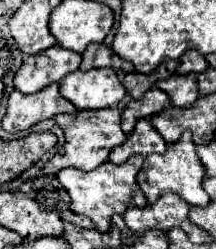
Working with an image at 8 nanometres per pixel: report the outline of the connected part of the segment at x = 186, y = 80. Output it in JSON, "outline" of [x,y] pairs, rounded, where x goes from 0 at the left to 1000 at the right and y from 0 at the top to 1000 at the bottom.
{"outline":[[[801,297],[764,321],[736,321],[727,353],[773,369],[773,386],[792,394],[792,418],[829,426],[829,434],[884,426],[884,410],[903,410],[921,386],[903,297],[856,297],[856,305]]]}

